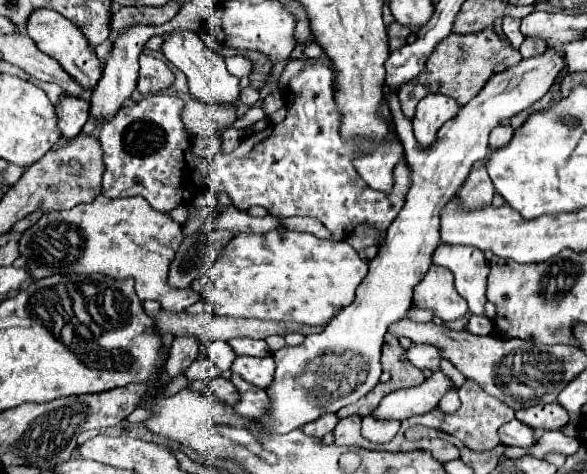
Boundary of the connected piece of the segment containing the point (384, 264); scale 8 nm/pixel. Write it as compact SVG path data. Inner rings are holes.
M547 46L543 54L535 54L527 60L521 60L517 66L491 74L483 90L439 130L435 146L427 150L421 150L419 142L415 142L411 120L403 116L397 95L389 86L383 87L397 136L405 148L407 166L411 170L411 186L405 198L405 206L395 222L387 228L387 238L377 258L369 262L369 274L359 284L351 306L343 308L321 334L309 334L305 336L303 344L293 348L283 346L277 350L275 378L267 388L267 394L271 396L271 408L269 414L259 420L265 424L265 428L279 434L291 432L307 422L313 422L325 412L337 412L343 406L355 404L379 384L383 372L379 362L383 336L389 324L405 318L413 308L413 288L421 282L433 264L433 252L441 244L441 208L459 192L471 168L489 156L489 132L499 126L501 120L517 116L535 104L541 96L545 96L563 68L563 52Z

